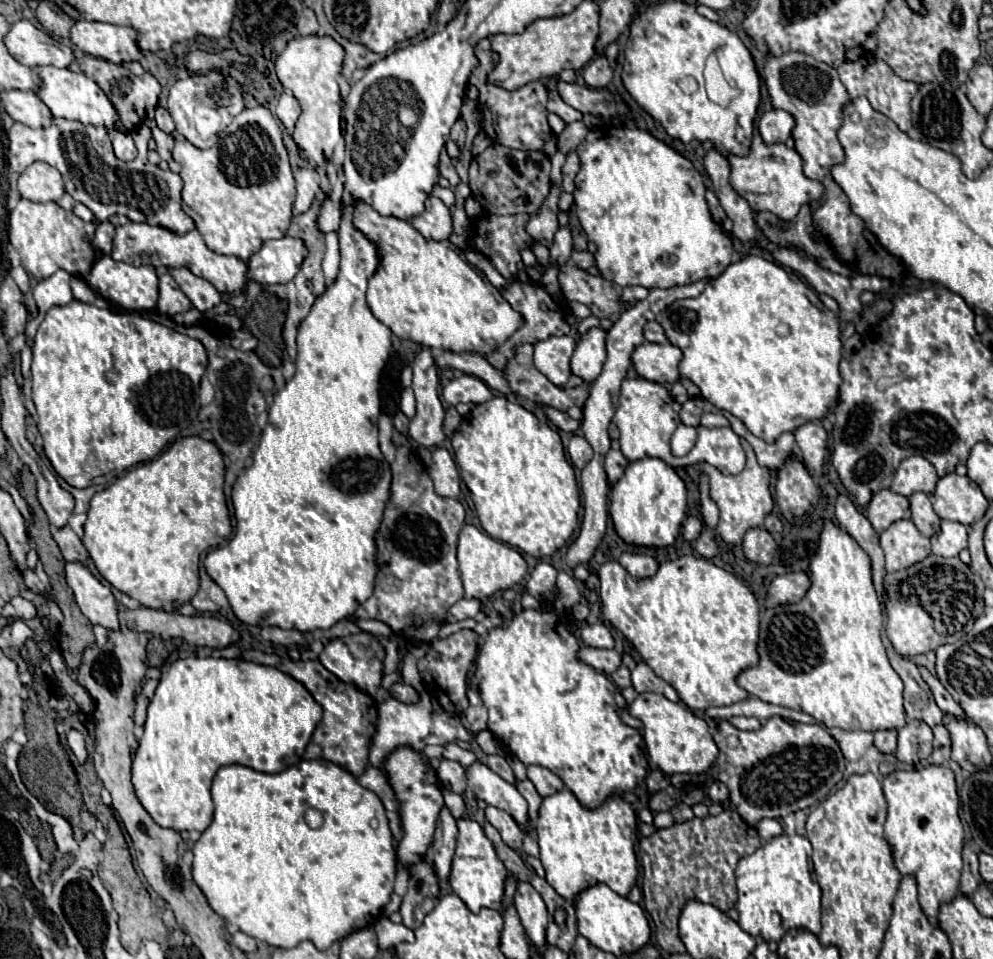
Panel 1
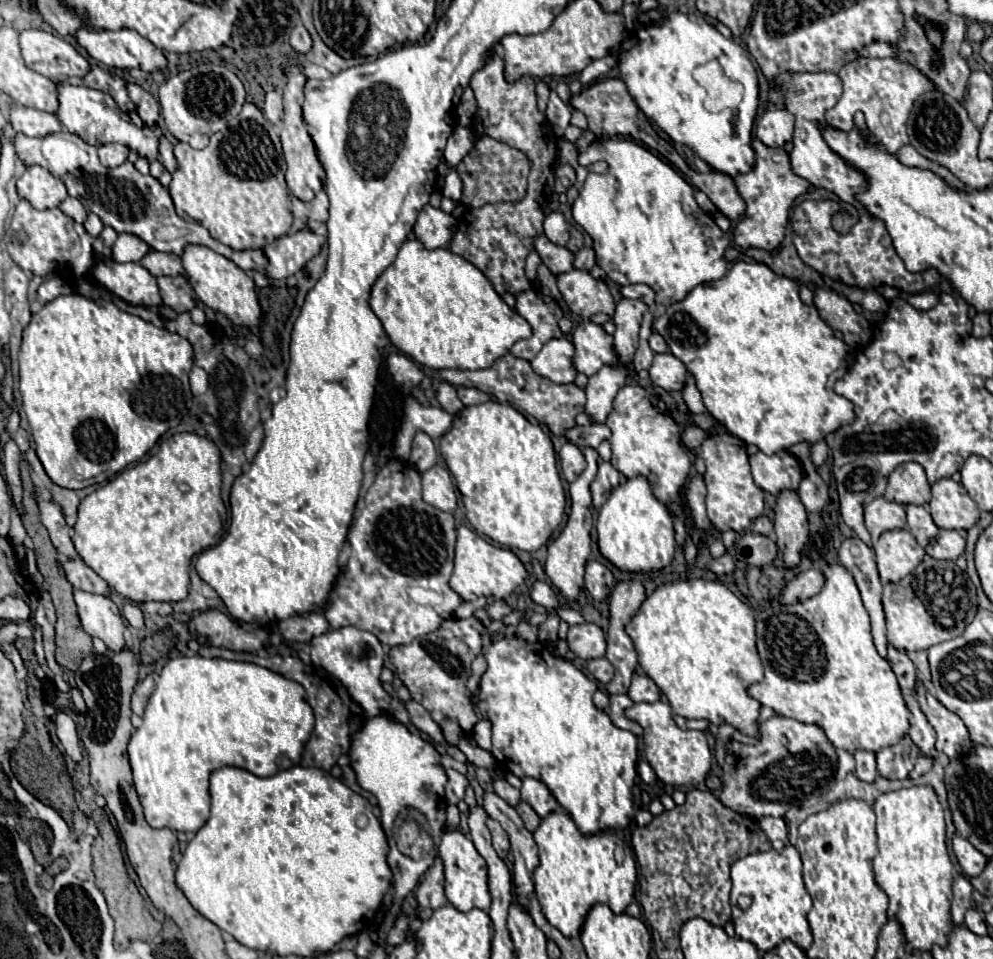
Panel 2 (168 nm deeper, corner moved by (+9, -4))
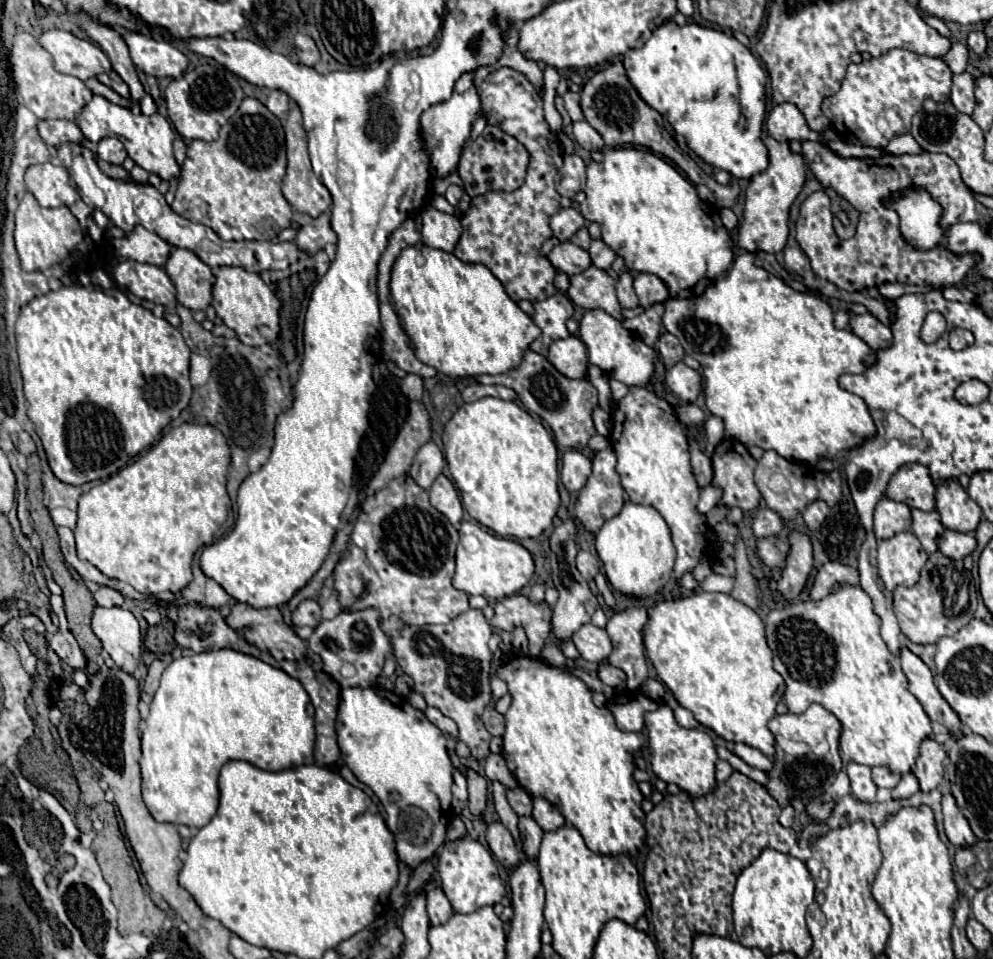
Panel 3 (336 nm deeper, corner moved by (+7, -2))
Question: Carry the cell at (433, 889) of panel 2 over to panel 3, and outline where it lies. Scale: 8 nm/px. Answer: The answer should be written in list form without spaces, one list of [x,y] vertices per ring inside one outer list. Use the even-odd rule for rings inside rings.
[[[440,887],[428,891],[428,905],[426,907],[428,907],[428,917],[430,917],[432,925],[446,923],[454,915],[450,901],[446,899],[446,895]]]

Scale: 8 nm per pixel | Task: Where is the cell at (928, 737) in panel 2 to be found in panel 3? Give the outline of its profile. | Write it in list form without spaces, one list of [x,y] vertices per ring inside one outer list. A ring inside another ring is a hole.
[[[932,737],[924,739],[914,769],[914,775],[918,777],[920,783],[920,791],[932,791],[932,787],[936,787],[944,779],[944,761],[946,761],[946,753],[942,745],[936,743]]]

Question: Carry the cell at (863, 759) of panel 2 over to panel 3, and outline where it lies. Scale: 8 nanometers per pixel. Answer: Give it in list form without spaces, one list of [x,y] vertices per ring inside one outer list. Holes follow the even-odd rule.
[[[852,761],[848,765],[848,777],[850,777],[852,795],[856,795],[856,799],[860,799],[862,803],[874,803],[874,799],[876,799],[876,785],[872,783],[870,767]]]

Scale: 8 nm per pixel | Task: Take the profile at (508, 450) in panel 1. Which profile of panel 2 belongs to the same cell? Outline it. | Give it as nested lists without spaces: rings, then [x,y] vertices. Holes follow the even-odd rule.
[[[486,401],[482,405],[466,407],[456,419],[452,429],[440,439],[439,453],[443,457],[466,508],[466,519],[480,536],[486,535],[492,541],[506,545],[510,549],[538,551],[548,543],[556,527],[562,523],[566,495],[560,483],[560,473],[556,467],[556,453],[550,437],[532,425],[522,413],[512,405],[502,405],[498,401]]]

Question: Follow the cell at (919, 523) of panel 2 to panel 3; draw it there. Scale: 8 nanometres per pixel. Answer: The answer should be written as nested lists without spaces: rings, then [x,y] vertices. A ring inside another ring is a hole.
[[[912,509],[912,517],[912,533],[920,539],[926,553],[934,553],[938,549],[938,537],[944,533],[944,525],[940,523],[938,511]]]

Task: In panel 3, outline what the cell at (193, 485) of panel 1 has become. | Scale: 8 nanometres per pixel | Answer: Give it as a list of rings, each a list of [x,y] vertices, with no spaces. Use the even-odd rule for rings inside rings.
[[[182,423],[180,427],[170,429],[168,433],[162,435],[162,439],[158,441],[158,445],[154,445],[152,449],[148,449],[136,461],[130,462],[124,469],[120,469],[116,475],[112,475],[112,477],[100,483],[100,485],[92,487],[88,493],[84,493],[78,499],[78,525],[74,529],[78,557],[90,561],[106,577],[112,577],[112,579],[118,579],[122,583],[128,583],[136,591],[140,591],[144,595],[158,595],[162,591],[180,593],[192,581],[190,565],[192,565],[192,557],[194,557],[196,549],[200,549],[200,545],[206,547],[206,545],[218,541],[226,533],[226,519],[228,519],[228,511],[230,511],[230,497],[226,493],[228,465],[230,465],[230,447],[228,447],[224,435],[220,435],[220,431],[216,431],[216,427],[212,427],[212,425],[198,425],[198,423]]]

